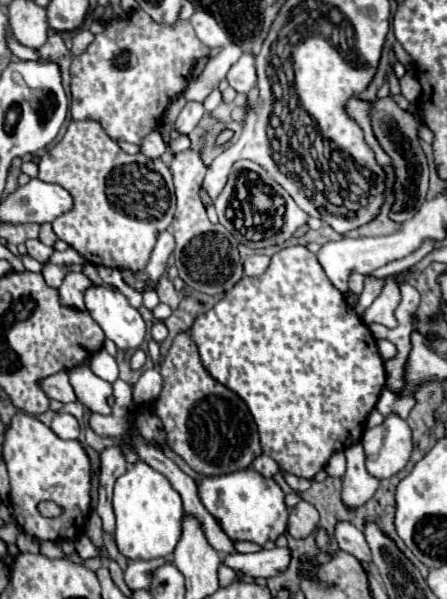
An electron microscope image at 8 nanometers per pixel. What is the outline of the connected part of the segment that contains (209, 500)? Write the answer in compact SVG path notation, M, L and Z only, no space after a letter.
M244 468L220 476L198 474L198 496L204 508L216 518L226 536L234 542L242 540L264 546L266 542L274 542L286 532L290 514L284 504L286 494L274 478L264 478L254 468Z

